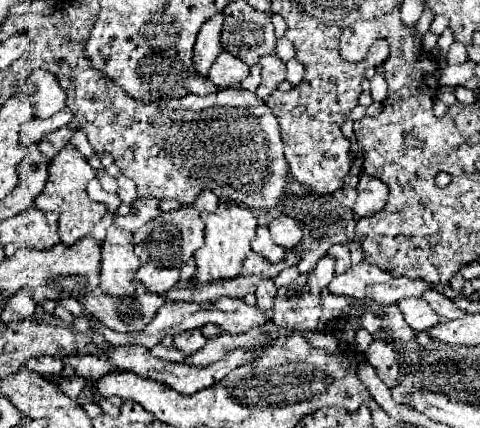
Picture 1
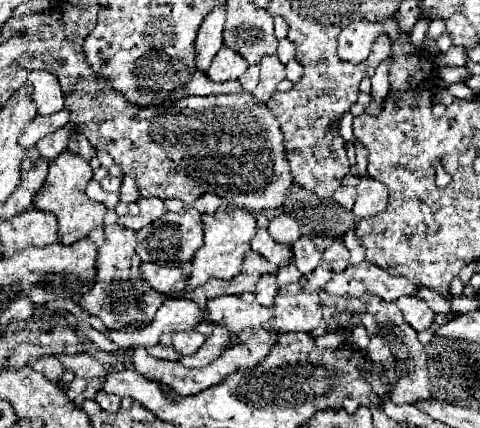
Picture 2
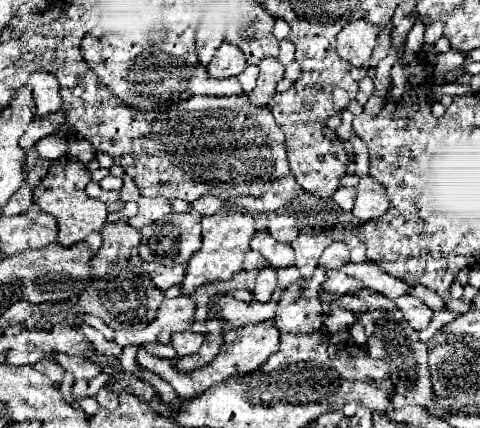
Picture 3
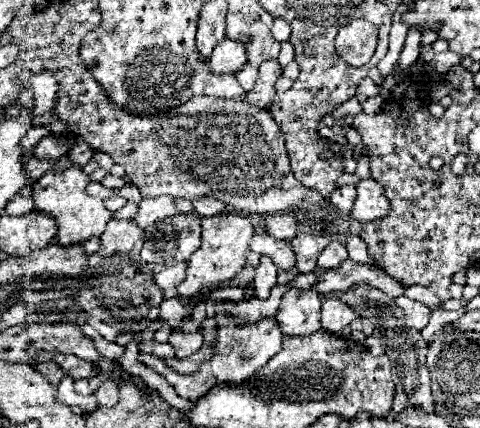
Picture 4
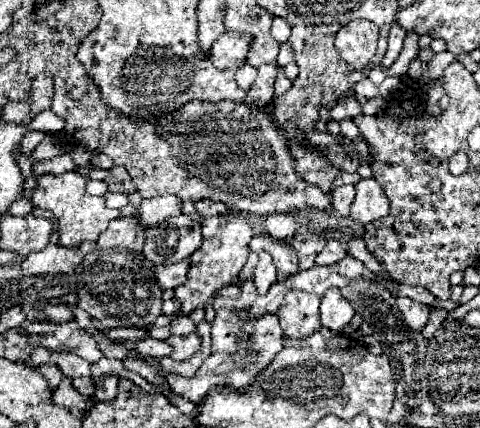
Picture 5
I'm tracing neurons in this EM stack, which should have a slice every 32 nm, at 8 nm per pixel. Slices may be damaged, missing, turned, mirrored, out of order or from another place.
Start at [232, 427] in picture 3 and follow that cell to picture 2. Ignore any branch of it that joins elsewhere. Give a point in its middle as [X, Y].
[277, 397]

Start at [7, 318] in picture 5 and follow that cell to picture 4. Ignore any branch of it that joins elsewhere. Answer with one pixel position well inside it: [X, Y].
[17, 314]

